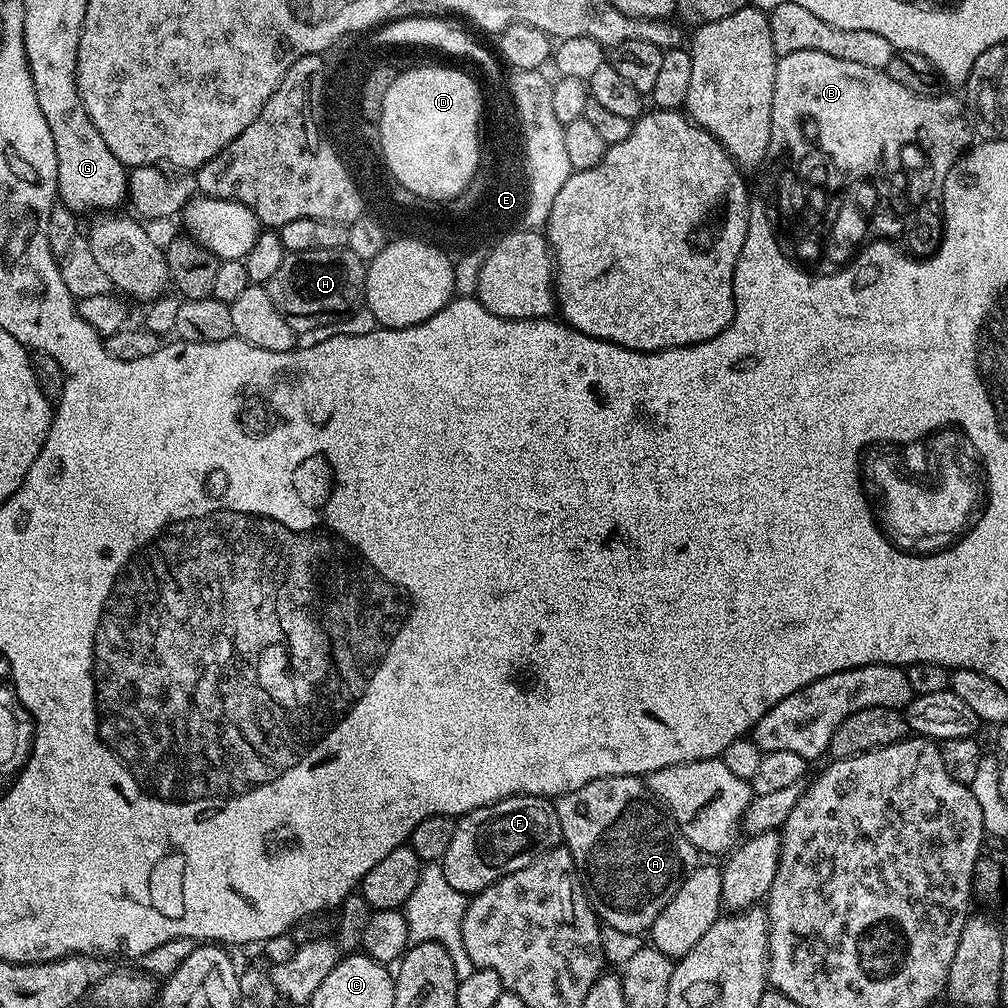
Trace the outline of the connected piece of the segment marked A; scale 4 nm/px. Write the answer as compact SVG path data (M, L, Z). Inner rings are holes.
M607 776L586 782L578 790L555 797L556 813L560 823L563 847L574 858L576 871L584 881L588 896L597 917L607 927L644 934L662 914L666 902L674 898L678 886L698 866L698 853L694 845L682 834L675 816L659 803L639 776Z

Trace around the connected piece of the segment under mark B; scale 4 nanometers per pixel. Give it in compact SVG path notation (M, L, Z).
M794 50L794 54L780 56L776 62L774 74L774 102L772 114L775 123L780 126L794 126L803 120L812 121L816 126L858 126L875 118L884 116L894 118L900 125L898 131L902 138L914 138L924 148L932 151L932 164L937 174L945 176L959 162L960 157L968 151L974 140L974 128L970 116L964 113L966 104L956 96L920 96L917 92L906 90L906 86L898 86L887 71L870 66L858 66L858 62L846 62L842 58L834 58L831 54L822 54L822 50Z

